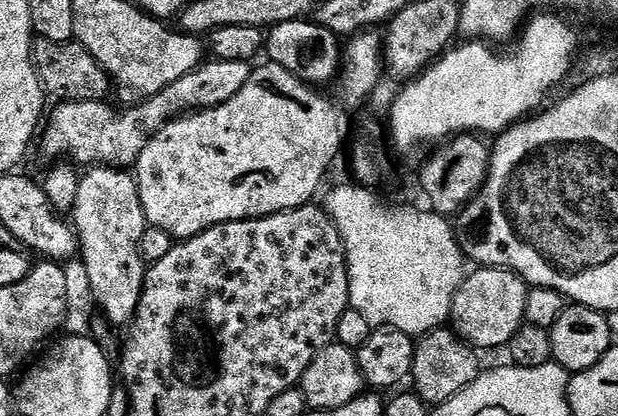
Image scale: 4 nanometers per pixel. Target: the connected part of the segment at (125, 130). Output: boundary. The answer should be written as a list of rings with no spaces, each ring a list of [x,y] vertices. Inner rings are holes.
[[[205,60],[190,75],[182,75],[160,93],[129,104],[119,113],[102,101],[61,101],[52,114],[47,114],[42,125],[44,153],[52,159],[71,159],[82,167],[132,167],[140,158],[142,147],[181,111],[212,109],[226,103],[242,91],[253,66],[247,61]]]

